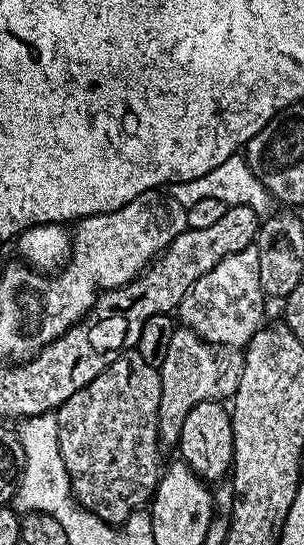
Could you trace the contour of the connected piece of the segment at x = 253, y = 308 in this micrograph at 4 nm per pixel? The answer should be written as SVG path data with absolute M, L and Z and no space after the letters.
M252 245L225 256L203 274L179 302L177 319L182 326L188 327L190 331L196 331L205 341L243 349L259 332L259 328L264 326L263 302L265 302L265 296L259 277L259 248Z

